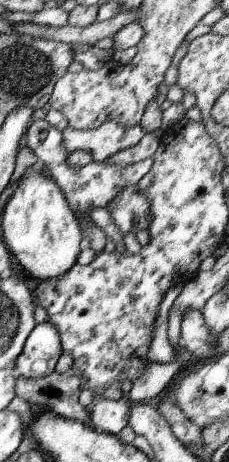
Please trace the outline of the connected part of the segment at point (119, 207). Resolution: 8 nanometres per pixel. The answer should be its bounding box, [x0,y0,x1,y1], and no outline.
[107,185,151,233]

